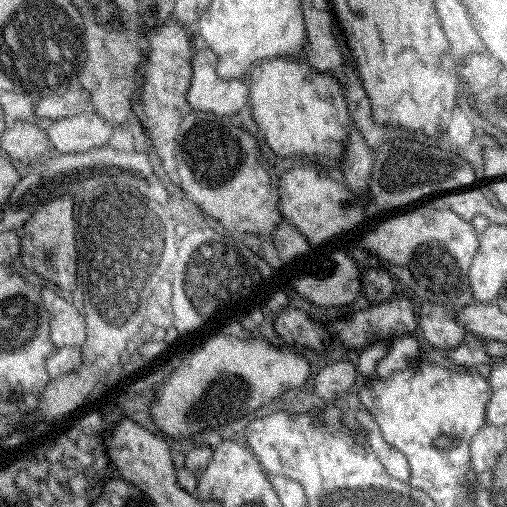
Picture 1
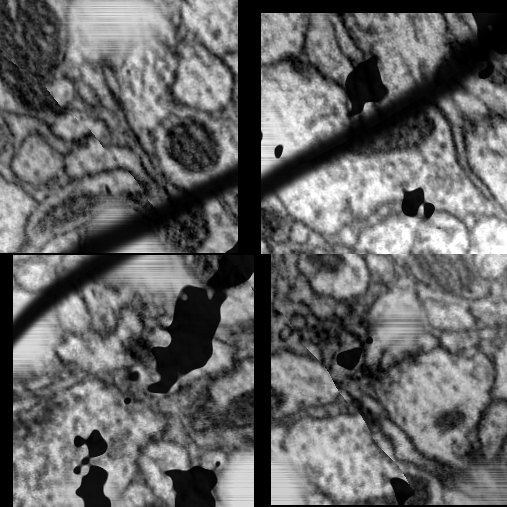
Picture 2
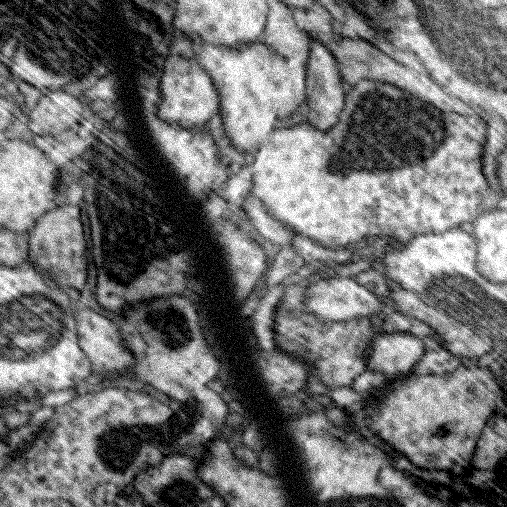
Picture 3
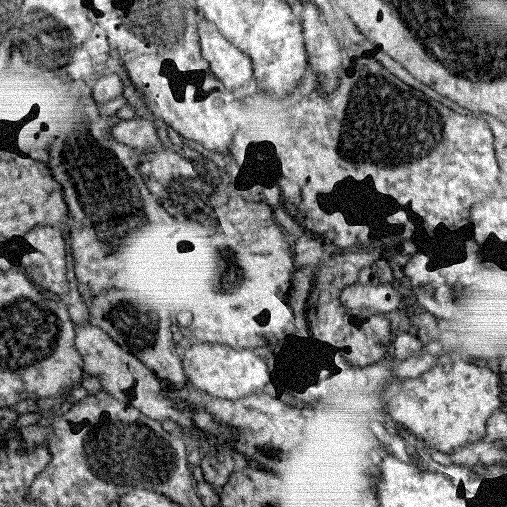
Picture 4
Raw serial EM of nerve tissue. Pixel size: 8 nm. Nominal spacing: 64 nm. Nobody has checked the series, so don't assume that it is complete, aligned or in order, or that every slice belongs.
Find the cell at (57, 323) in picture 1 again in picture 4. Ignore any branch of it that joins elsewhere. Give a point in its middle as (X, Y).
(118, 372)

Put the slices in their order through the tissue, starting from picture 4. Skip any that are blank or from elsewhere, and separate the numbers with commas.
4, 3, 2, 1

